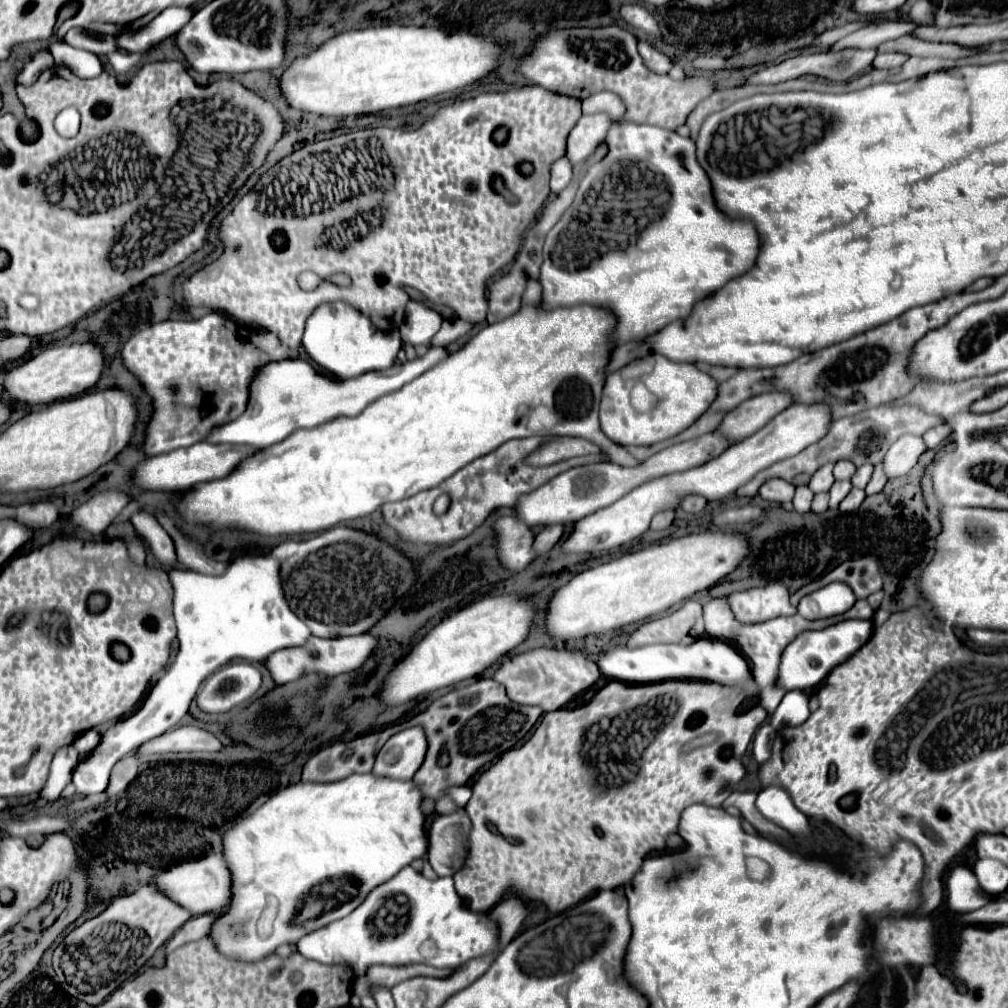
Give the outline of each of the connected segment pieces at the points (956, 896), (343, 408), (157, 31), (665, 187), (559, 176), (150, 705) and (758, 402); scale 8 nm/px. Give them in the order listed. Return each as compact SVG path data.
M956 866L946 877L948 909L952 913L970 913L984 907L992 897L978 887L978 879L970 867Z
M432 347L424 357L416 361L406 361L392 365L384 371L370 371L368 375L360 375L356 379L346 381L332 381L330 377L318 373L308 361L296 359L296 361L278 361L268 363L260 369L258 377L252 381L250 387L250 403L248 409L234 421L216 427L208 441L212 443L240 443L240 445L254 445L254 447L270 447L272 443L280 443L286 439L286 435L292 435L292 431L298 429L310 429L318 427L320 423L338 419L340 415L360 415L368 403L374 403L376 399L394 393L402 389L406 383L434 367L438 361L442 361L448 353L442 347Z
M168 7L146 27L140 27L138 31L120 33L116 37L116 45L128 53L146 53L164 39L174 37L176 31L180 31L180 27L184 27L184 23L192 19L192 15L194 11L190 7Z
M614 121L612 129L608 131L606 145L608 145L608 155L600 163L596 163L588 169L584 181L580 181L574 203L566 209L562 219L546 235L544 263L542 263L542 273L540 273L540 281L542 281L542 287L544 287L542 307L544 309L554 309L554 307L570 307L570 305L578 305L578 303L608 307L616 313L616 319L618 319L614 341L616 341L616 345L624 345L630 339L652 335L672 321L686 319L692 313L692 309L698 301L714 295L728 281L748 273L748 269L752 269L752 265L756 261L756 255L758 255L758 249L760 249L760 237L758 237L758 231L756 231L752 221L732 219L724 211L718 209L718 205L714 201L714 195L712 195L710 179L708 179L706 171L700 167L700 163L696 161L696 145L694 145L692 139L680 137L676 131L668 131L668 129L660 129L660 127L644 127L644 125L636 125L636 123L618 125Z
M566 157L558 159L554 165L552 165L552 179L550 179L550 193L552 195L558 195L572 179L572 165L568 163Z
M244 553L232 557L228 569L218 577L198 575L192 571L178 571L178 569L170 571L170 577L174 585L174 619L178 627L180 651L170 669L164 673L164 677L150 689L144 705L132 717L116 721L104 733L102 743L94 747L92 755L82 761L88 763L88 795L102 793L108 787L110 771L118 759L122 759L128 753L134 753L148 739L154 739L156 735L162 735L168 729L172 729L188 713L190 701L194 699L200 683L216 669L238 657L244 661L262 663L274 651L288 647L304 647L312 635L308 625L296 617L296 613L288 607L288 601L284 599L284 589L280 583L280 561L274 557L266 557L262 553Z
M772 391L756 395L736 409L728 411L718 431L732 441L742 441L744 437L762 429L770 419L774 419L780 411L792 405L792 395L788 391Z

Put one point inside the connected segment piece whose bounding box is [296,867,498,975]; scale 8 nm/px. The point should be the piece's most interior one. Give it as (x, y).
(410, 919)

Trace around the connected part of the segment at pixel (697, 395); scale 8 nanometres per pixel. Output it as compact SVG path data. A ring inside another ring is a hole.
M654 355L652 371L648 375L642 375L640 381L658 399L658 403L652 411L638 413L630 405L632 381L622 381L620 371L614 371L608 375L602 403L600 403L600 429L602 429L602 433L610 441L624 445L624 447L652 445L652 443L660 443L664 439L670 439L672 435L678 435L680 431L684 431L692 423L696 423L698 417L708 411L708 407L712 405L712 401L718 395L718 381L714 377L710 377L708 373L700 371L694 365L674 363L662 355Z

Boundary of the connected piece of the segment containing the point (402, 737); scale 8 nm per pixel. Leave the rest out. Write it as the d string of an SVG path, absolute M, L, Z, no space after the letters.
M422 727L404 729L380 749L374 765L374 775L408 781L420 769L426 755L426 735Z

